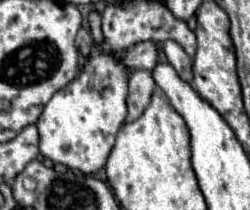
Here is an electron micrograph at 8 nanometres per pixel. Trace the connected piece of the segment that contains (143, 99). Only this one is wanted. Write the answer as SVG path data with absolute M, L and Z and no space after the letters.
M136 70L130 74L130 92L128 92L128 118L126 122L136 120L146 106L150 104L150 96L156 90L156 82L150 70Z

